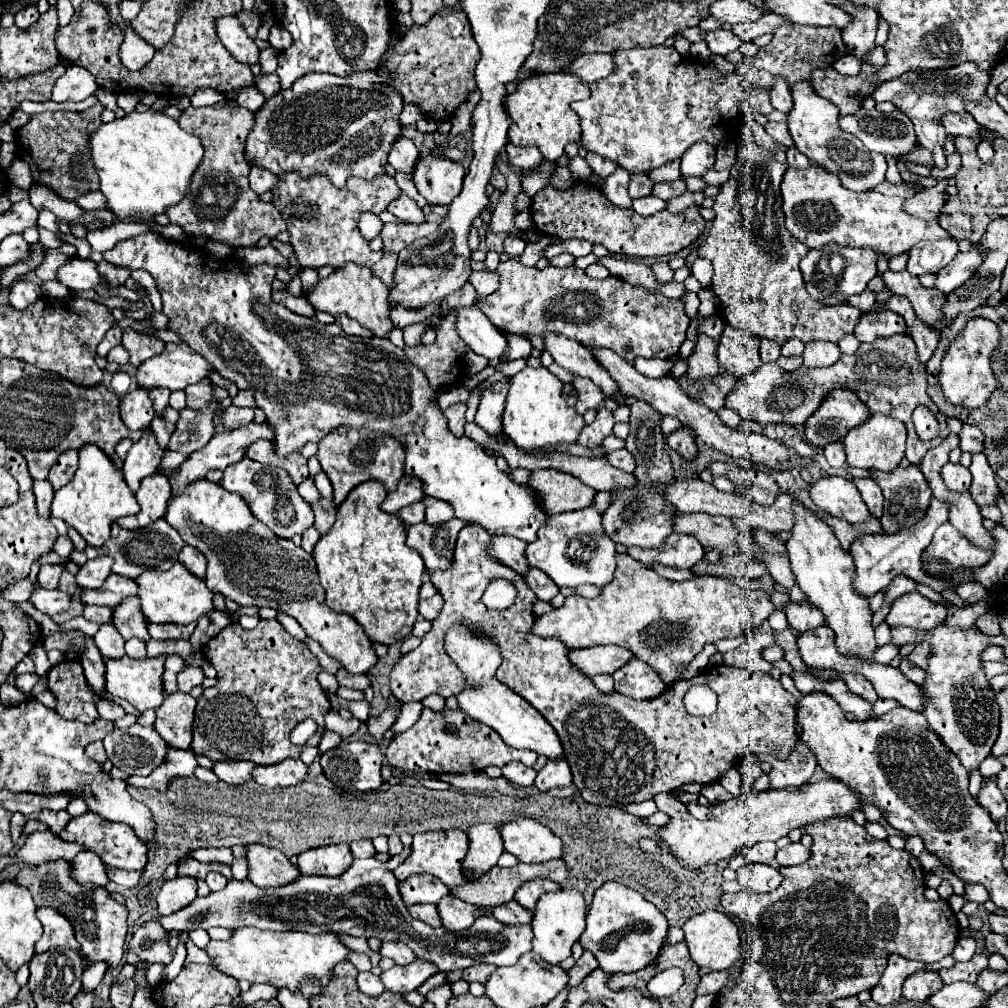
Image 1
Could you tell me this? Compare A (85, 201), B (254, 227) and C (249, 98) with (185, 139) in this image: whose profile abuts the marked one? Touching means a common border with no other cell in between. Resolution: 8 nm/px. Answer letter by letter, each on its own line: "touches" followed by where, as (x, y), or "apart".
A: touches (104, 196)
B: touches (195, 168)
C: apart

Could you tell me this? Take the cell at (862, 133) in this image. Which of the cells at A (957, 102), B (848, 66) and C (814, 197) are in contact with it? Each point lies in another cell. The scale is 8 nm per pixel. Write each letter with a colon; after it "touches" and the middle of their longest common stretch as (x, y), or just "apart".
A: touches (911, 123)
B: apart
C: apart

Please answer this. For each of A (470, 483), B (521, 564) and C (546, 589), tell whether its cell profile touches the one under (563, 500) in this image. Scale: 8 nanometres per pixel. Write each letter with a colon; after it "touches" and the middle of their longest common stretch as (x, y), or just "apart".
A: touches (538, 500)
B: apart
C: apart

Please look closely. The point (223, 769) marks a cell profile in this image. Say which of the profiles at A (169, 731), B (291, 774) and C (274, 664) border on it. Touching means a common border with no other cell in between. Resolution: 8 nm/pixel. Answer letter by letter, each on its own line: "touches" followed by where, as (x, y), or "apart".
A: apart
B: touches (251, 772)
C: touches (236, 760)

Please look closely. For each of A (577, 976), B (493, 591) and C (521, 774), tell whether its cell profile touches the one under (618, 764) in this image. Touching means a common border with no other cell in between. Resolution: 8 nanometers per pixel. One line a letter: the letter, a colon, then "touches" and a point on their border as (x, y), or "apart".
A: apart
B: touches (489, 584)
C: apart

